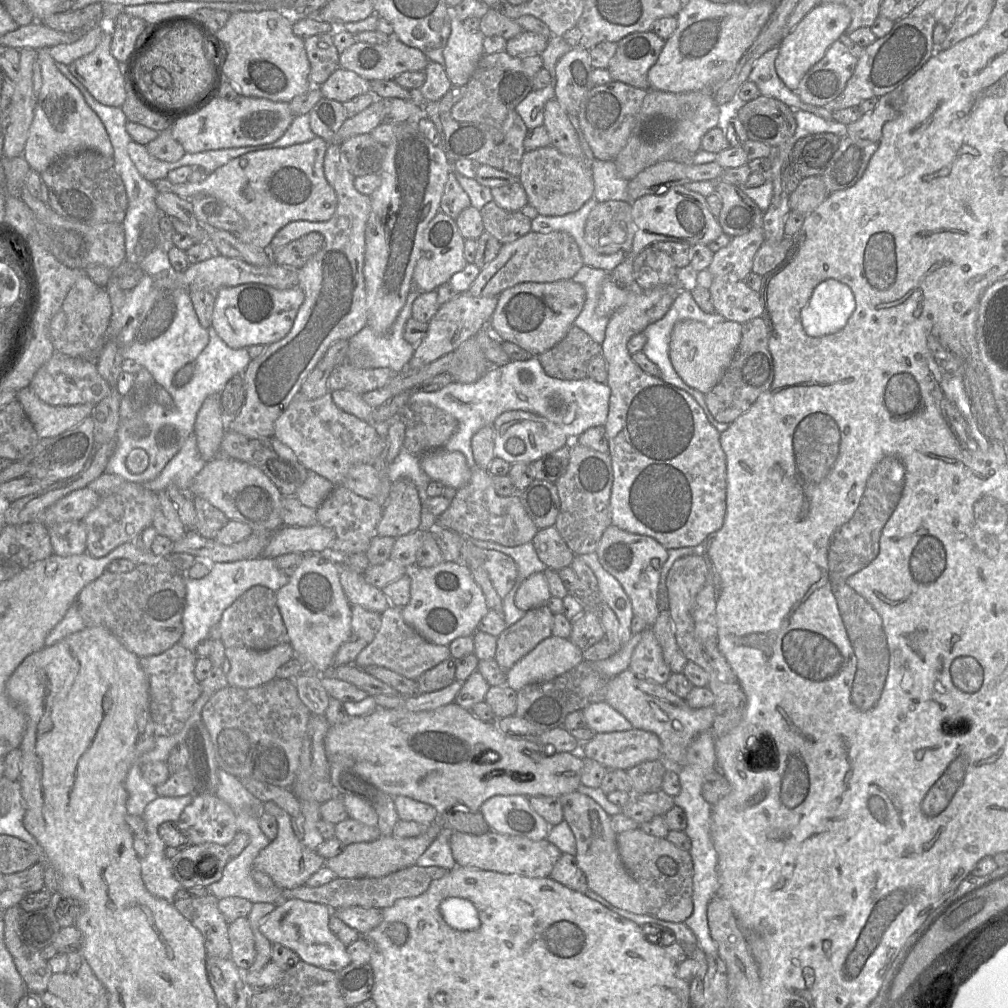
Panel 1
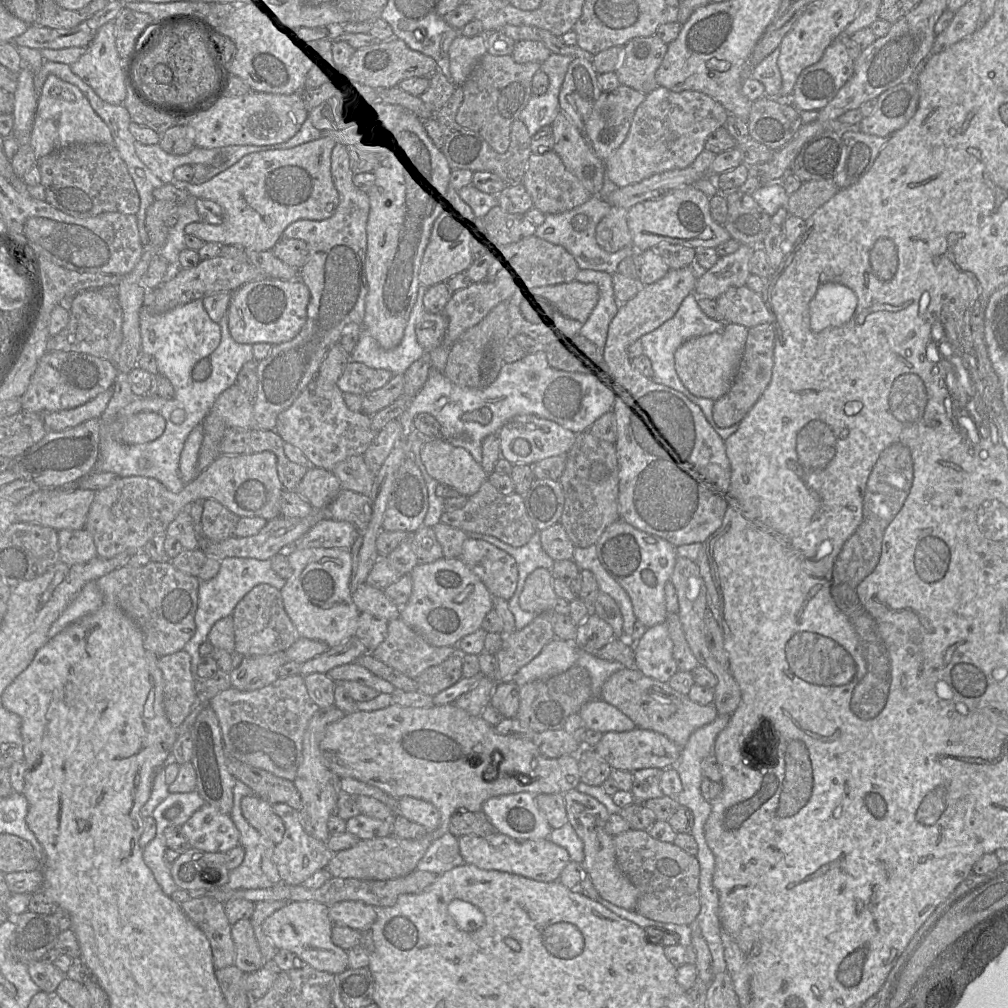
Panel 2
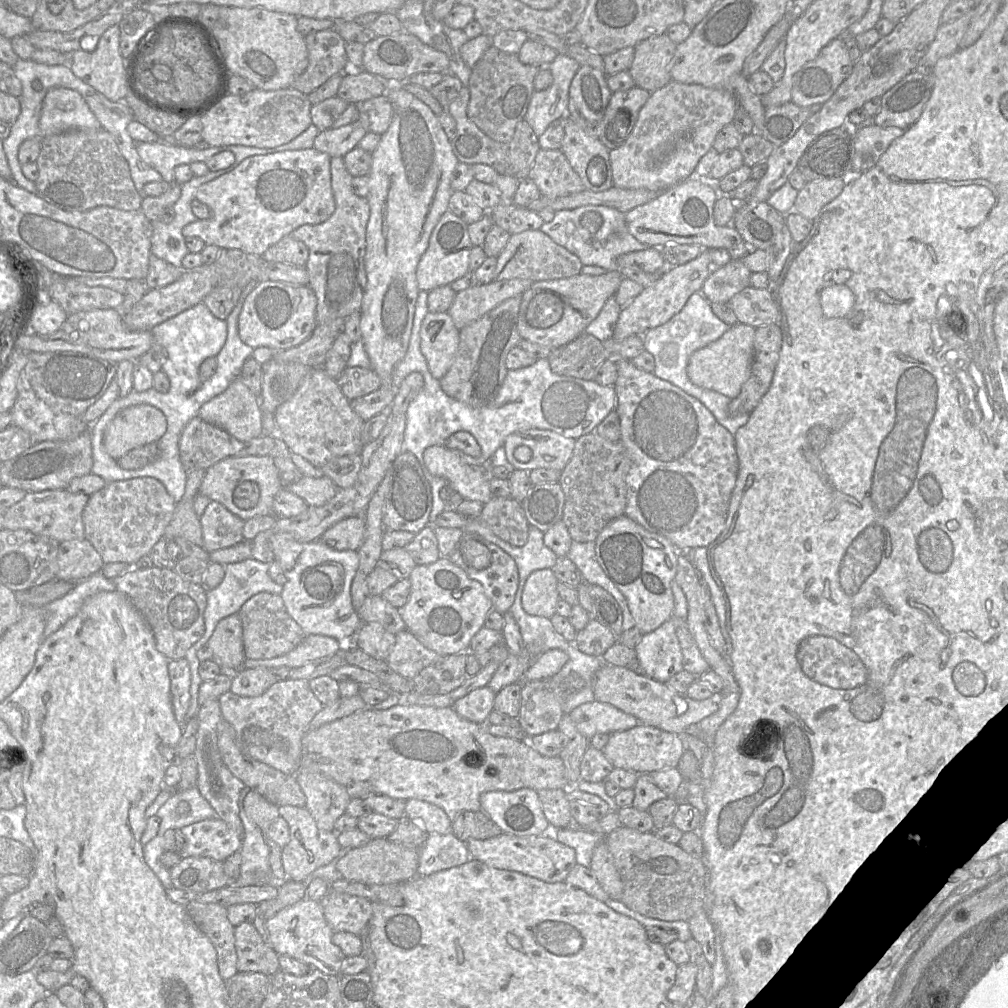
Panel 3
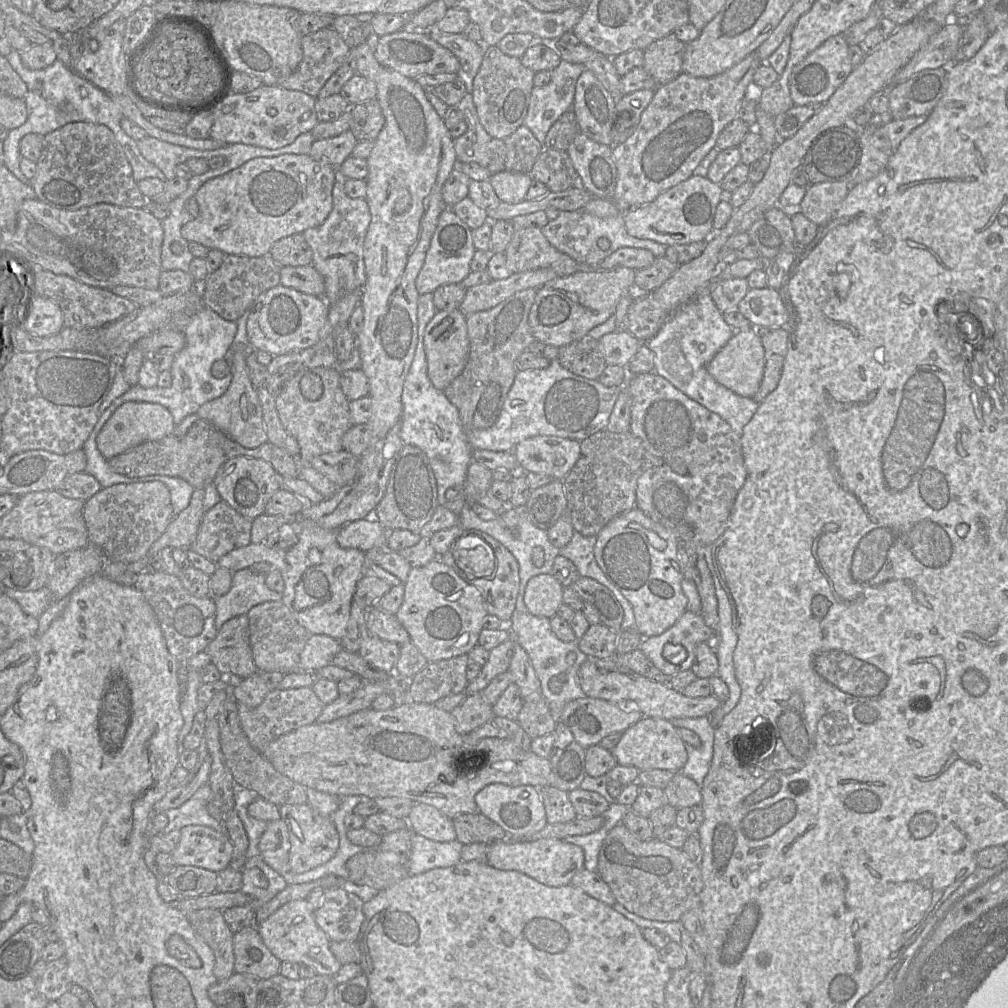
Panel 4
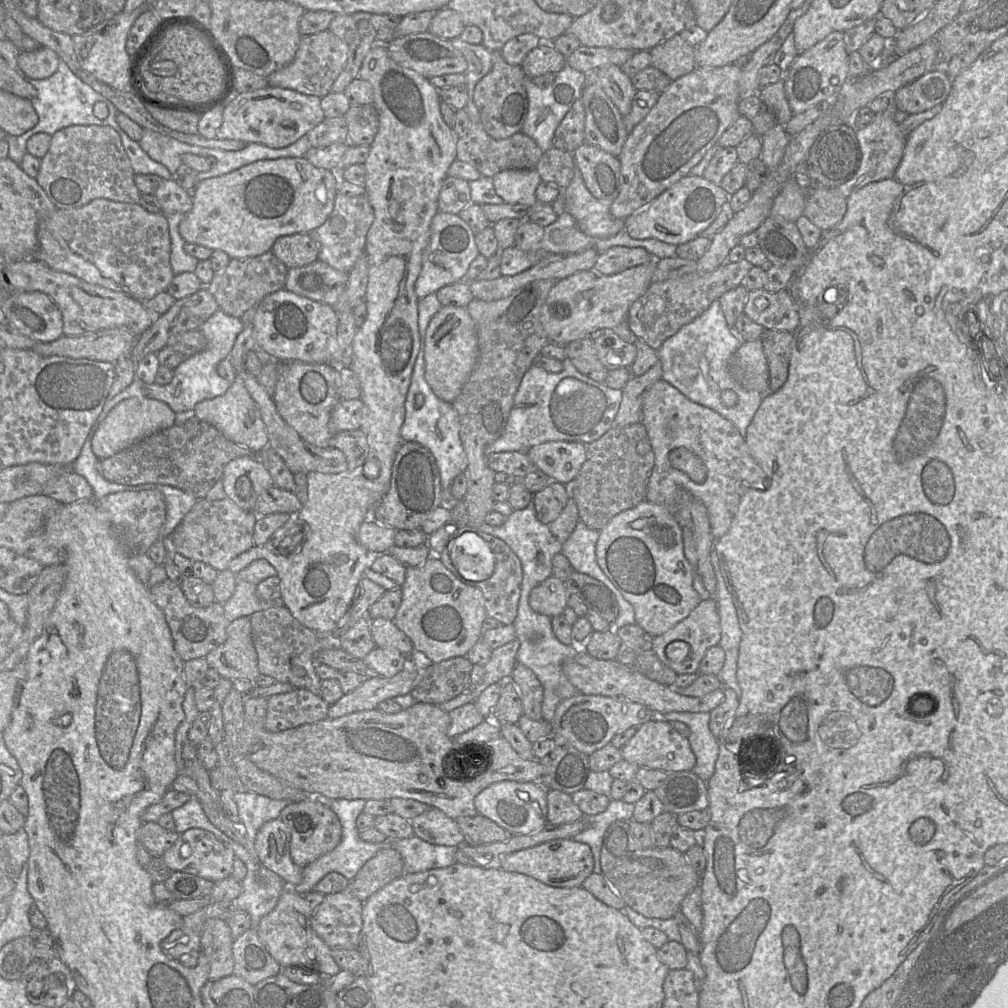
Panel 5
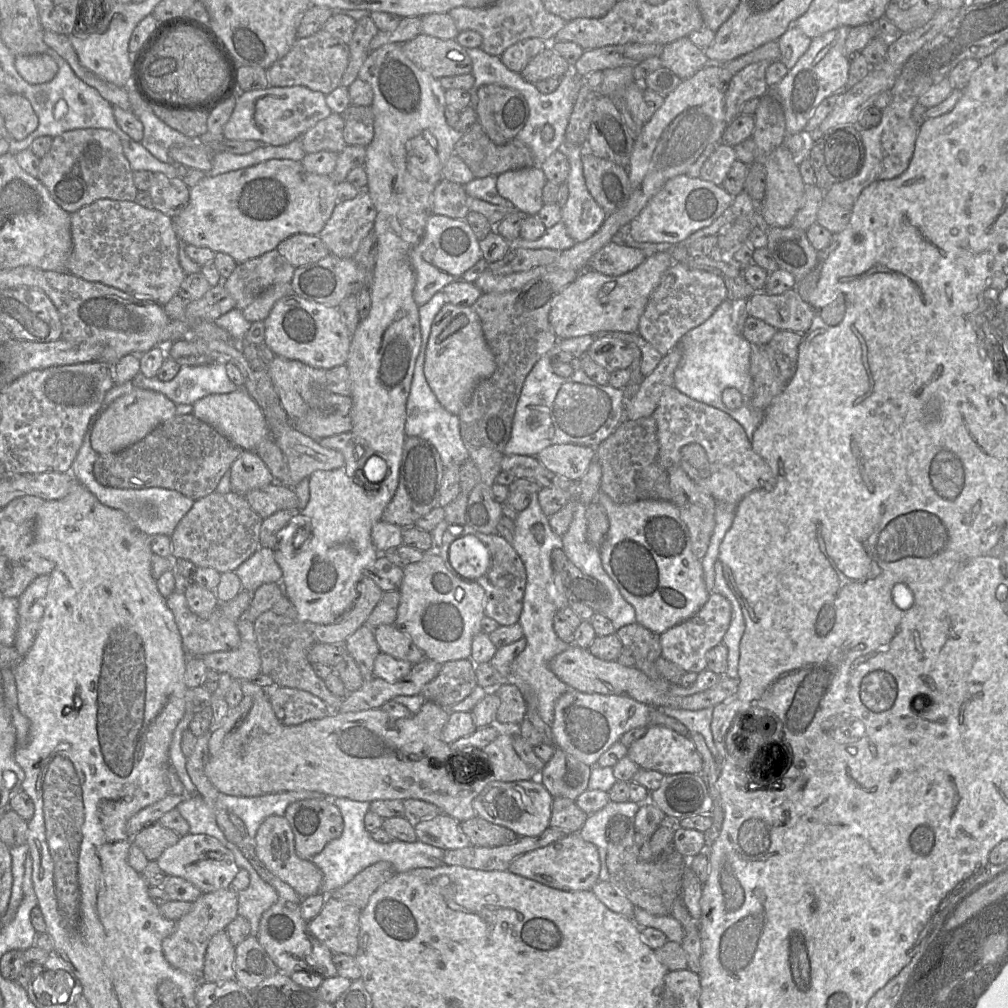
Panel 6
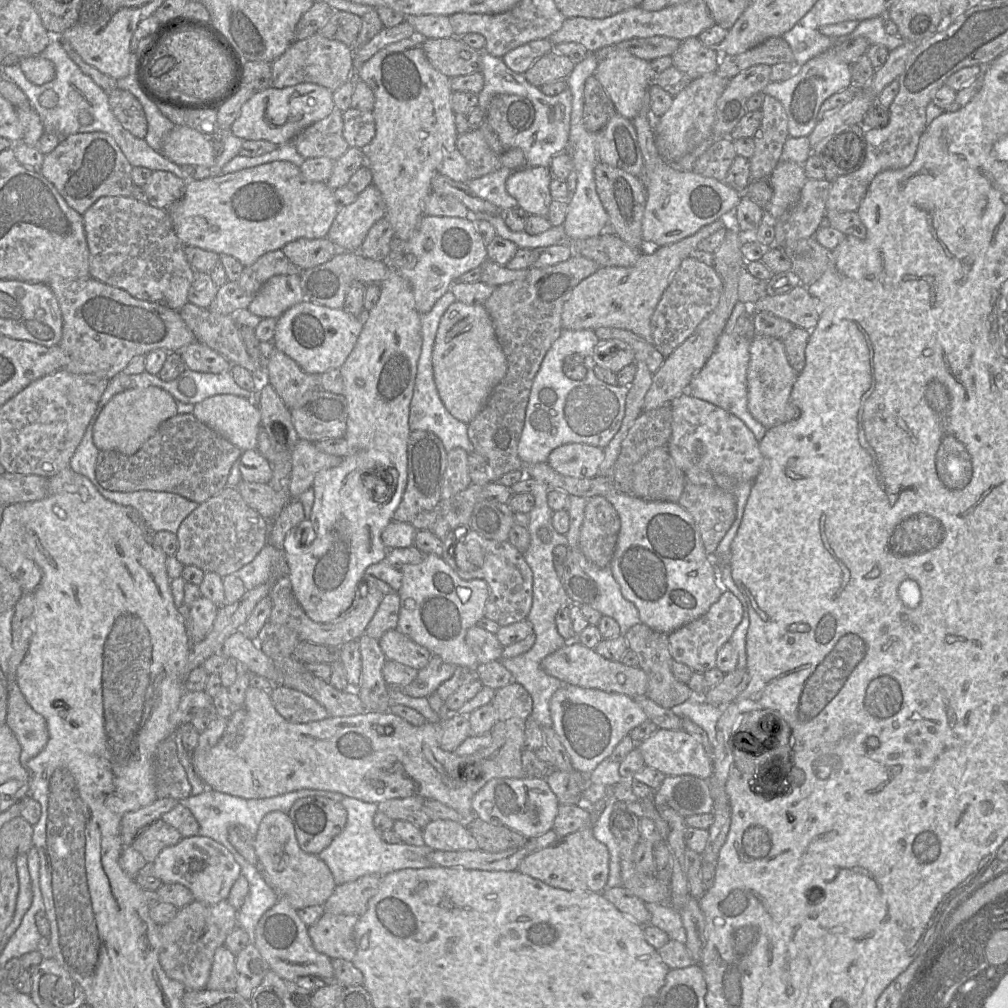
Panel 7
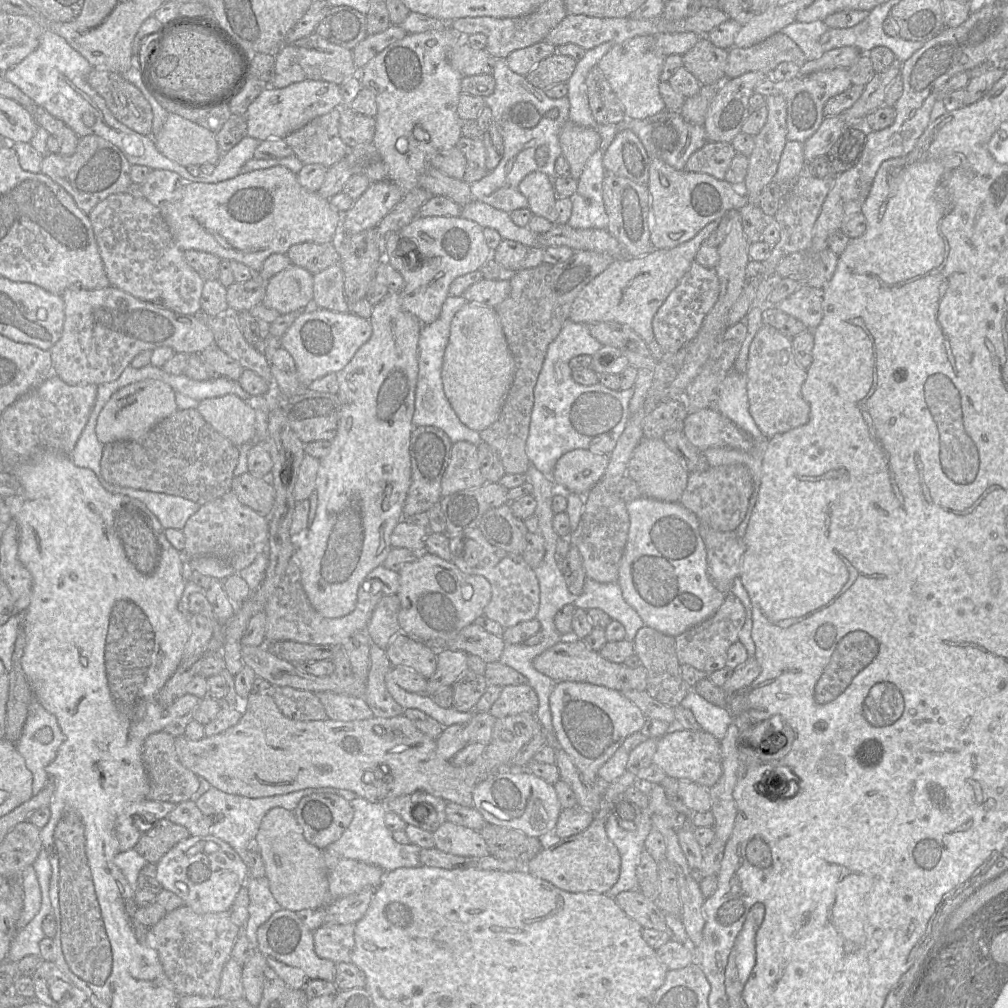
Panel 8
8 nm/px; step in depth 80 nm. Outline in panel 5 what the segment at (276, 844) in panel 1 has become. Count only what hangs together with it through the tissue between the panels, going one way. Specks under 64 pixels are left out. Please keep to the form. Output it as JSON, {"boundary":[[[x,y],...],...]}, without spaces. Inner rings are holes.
{"boundary":[[[311,797],[298,803],[291,803],[282,810],[280,818],[291,831],[292,861],[301,868],[335,849],[342,839],[340,820],[328,805],[328,801]]]}

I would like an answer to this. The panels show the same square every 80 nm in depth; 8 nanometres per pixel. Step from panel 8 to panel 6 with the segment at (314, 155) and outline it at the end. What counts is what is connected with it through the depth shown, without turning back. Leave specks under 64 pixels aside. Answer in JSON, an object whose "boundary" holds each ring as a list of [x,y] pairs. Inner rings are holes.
{"boundary":[[[331,113],[327,118],[307,130],[300,138],[306,154],[320,151],[341,153],[347,145],[344,139],[342,115]]]}

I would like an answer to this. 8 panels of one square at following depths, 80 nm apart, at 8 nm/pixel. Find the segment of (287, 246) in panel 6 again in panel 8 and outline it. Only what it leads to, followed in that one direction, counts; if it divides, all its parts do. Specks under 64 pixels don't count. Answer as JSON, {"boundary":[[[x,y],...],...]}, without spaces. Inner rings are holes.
{"boundary":[[[304,242],[292,245],[287,251],[292,264],[313,275],[339,263],[339,254],[333,244]]]}

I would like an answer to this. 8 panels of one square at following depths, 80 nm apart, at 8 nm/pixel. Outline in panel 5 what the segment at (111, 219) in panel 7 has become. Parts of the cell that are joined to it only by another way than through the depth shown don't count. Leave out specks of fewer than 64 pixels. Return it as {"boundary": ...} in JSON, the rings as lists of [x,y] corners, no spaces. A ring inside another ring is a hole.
{"boundary":[[[95,199],[88,204],[75,209],[56,209],[56,211],[39,221],[37,227],[38,249],[31,256],[32,259],[42,262],[49,268],[58,272],[71,274],[89,284],[99,285],[115,292],[124,293],[138,301],[149,300],[161,292],[166,292],[171,283],[174,273],[170,263],[171,239],[169,235],[169,225],[167,218],[162,213],[150,213],[139,204],[128,204],[124,202],[115,202],[108,199]]]}

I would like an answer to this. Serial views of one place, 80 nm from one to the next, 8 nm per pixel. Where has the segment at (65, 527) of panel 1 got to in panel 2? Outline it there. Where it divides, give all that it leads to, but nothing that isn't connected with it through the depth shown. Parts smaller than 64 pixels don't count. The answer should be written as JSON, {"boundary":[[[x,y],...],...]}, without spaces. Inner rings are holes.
{"boundary":[[[86,529],[59,530],[57,535],[60,562],[83,564],[97,557],[92,535]]]}

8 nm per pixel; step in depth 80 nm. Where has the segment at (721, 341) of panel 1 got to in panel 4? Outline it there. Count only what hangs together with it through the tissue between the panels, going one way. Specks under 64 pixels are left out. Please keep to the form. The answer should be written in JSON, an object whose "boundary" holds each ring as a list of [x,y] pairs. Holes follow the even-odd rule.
{"boundary":[[[755,327],[736,330],[726,345],[707,366],[709,374],[721,385],[742,397],[753,398],[759,390],[765,369],[765,350]]]}

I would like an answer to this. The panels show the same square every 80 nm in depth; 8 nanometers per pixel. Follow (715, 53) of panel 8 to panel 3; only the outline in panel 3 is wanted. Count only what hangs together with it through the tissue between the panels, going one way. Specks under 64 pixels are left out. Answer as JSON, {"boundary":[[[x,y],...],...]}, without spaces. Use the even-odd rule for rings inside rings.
{"boundary":[[[666,34],[653,36],[634,46],[634,58],[627,70],[635,86],[653,91],[667,85],[672,79],[670,63],[677,44]]]}

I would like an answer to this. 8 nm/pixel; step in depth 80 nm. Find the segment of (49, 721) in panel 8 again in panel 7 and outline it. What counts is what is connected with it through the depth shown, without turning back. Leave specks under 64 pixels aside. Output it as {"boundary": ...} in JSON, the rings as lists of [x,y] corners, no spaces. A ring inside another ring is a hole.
{"boundary":[[[16,679],[7,681],[6,724],[21,747],[20,762],[28,769],[28,761],[45,748],[49,734],[46,720],[26,702]]]}

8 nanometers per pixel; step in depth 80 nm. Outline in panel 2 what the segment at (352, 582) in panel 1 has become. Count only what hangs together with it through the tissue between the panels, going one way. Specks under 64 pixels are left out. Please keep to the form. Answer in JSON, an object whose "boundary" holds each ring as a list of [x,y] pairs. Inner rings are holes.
{"boundary":[[[366,583],[352,591],[352,600],[359,612],[367,612],[387,621],[400,617],[401,607],[389,600],[383,590]]]}

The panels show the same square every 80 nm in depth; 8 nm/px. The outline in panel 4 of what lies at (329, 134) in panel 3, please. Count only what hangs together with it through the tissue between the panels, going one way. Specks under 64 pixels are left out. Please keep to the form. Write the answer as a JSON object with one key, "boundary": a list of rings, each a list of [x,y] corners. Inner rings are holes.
{"boundary":[[[346,130],[331,138],[315,140],[308,154],[337,168],[351,155],[357,142],[353,133]]]}

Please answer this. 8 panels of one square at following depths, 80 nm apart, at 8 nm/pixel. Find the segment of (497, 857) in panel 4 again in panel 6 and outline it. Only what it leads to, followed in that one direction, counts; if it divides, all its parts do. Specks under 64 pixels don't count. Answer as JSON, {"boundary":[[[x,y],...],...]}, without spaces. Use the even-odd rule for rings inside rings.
{"boundary":[[[579,832],[516,858],[508,871],[563,891],[591,890],[600,880],[600,857],[597,847],[582,838]]]}

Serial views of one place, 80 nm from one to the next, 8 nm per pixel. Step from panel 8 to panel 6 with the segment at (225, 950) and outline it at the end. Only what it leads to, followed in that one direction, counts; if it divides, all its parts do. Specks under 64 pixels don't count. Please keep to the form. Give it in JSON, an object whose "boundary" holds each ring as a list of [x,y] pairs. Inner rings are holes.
{"boundary":[[[228,887],[202,894],[192,905],[191,910],[176,922],[174,931],[162,941],[162,952],[172,967],[202,980],[205,953],[210,939],[224,931],[238,916],[238,892]]]}

